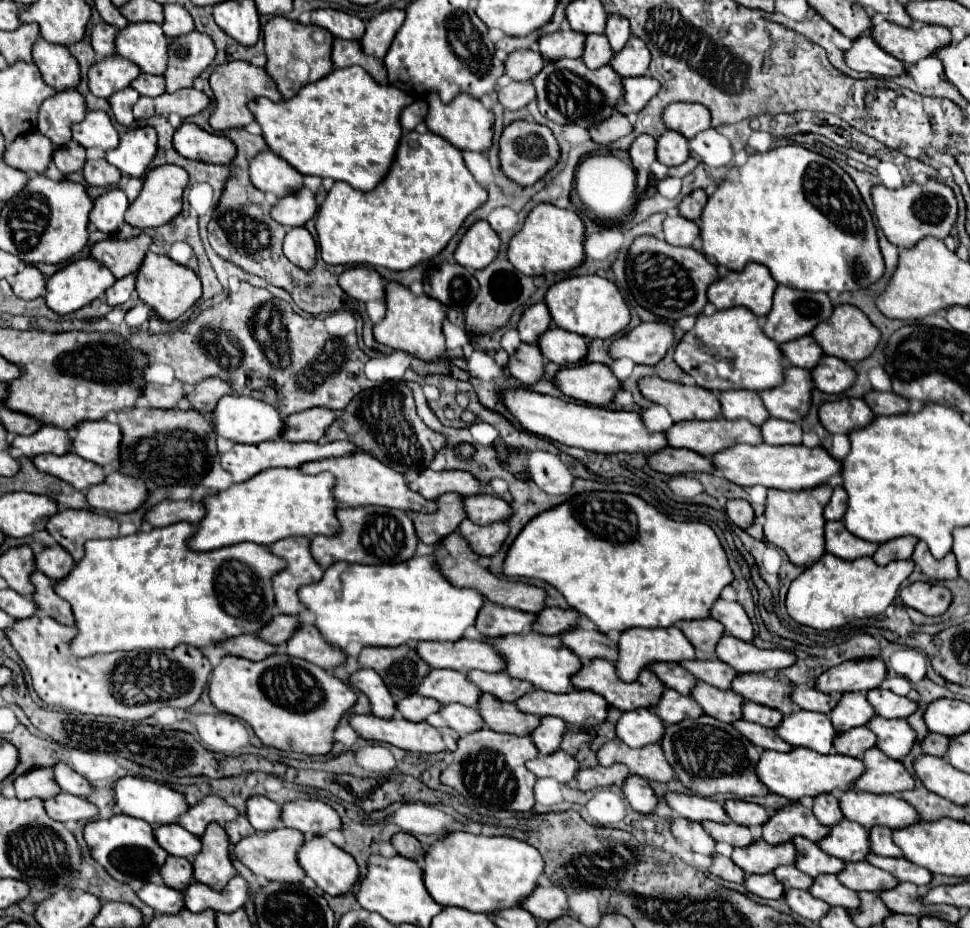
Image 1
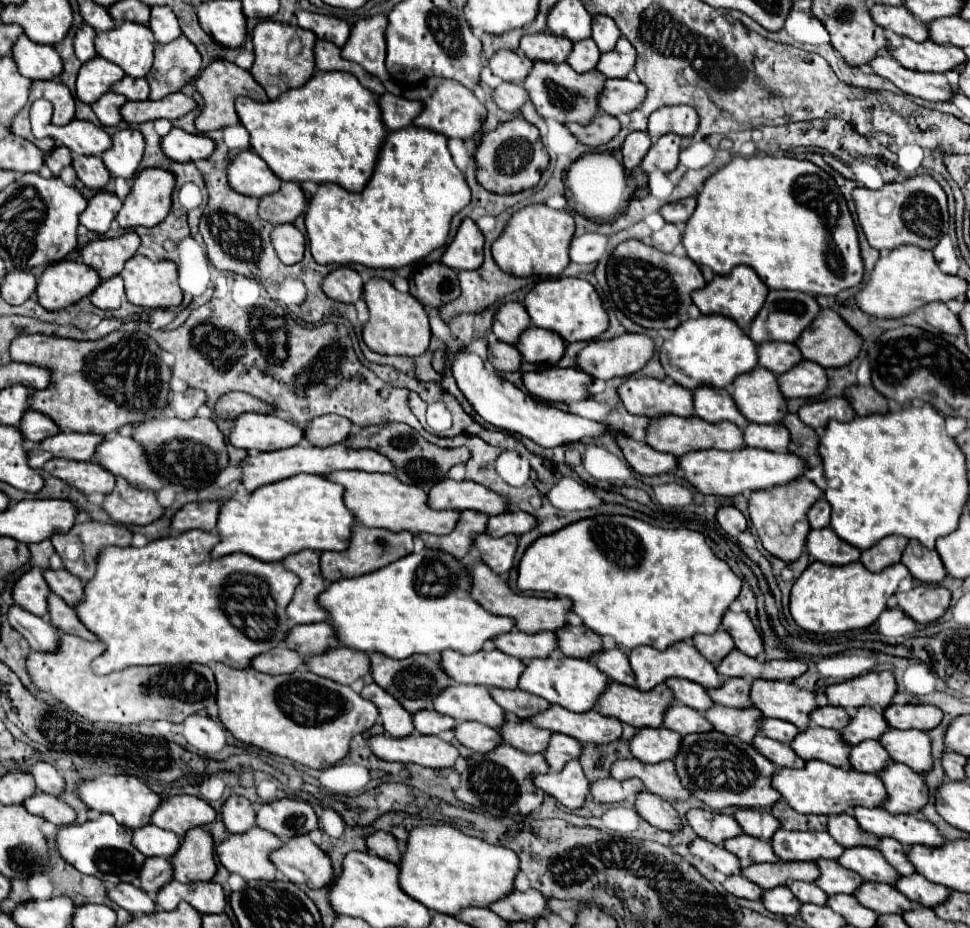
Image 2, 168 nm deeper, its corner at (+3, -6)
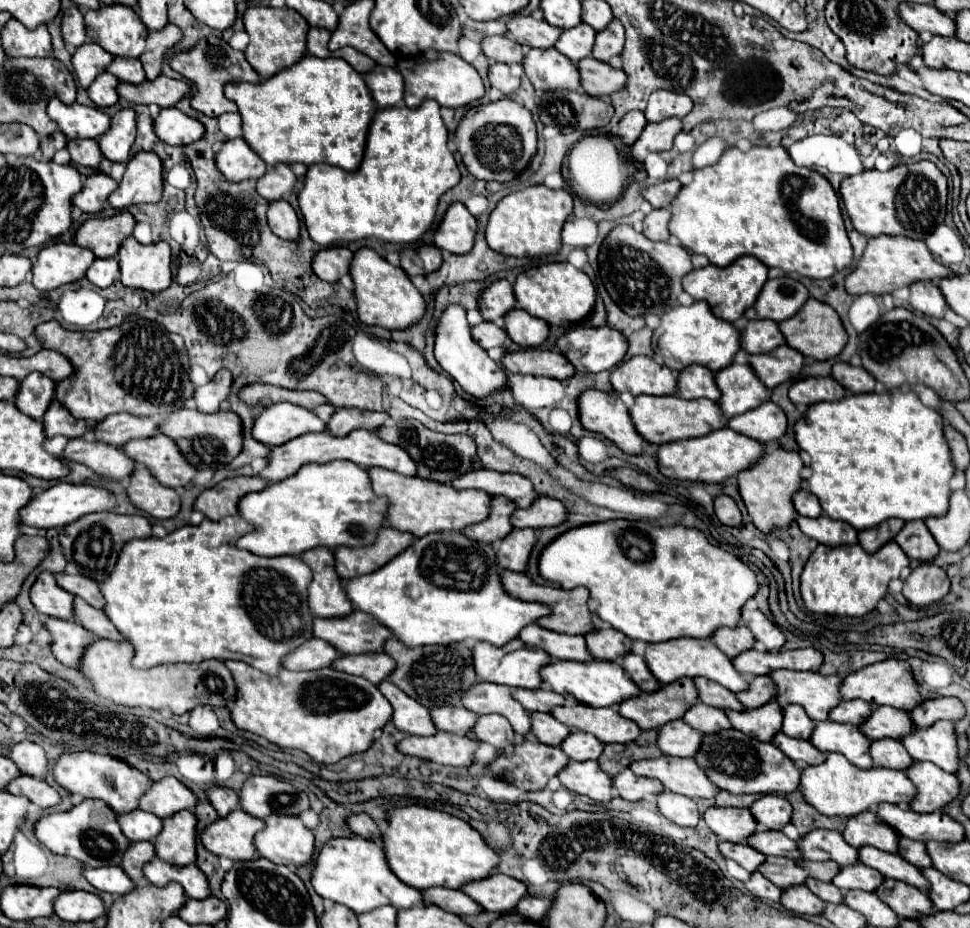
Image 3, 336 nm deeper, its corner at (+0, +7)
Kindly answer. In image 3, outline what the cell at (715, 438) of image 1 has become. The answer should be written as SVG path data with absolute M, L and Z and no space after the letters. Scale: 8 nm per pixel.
M641 395L635 399L635 405L629 409L631 419L637 427L637 431L655 445L671 443L677 439L691 439L691 437L701 437L709 435L711 431L717 431L725 427L725 415L721 413L719 405L709 401L709 399L697 399L689 401L677 395L665 395L665 397L655 397L655 395Z

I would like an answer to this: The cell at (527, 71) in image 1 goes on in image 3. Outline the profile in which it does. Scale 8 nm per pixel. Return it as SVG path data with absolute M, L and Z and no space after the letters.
M485 37L481 41L483 53L497 63L521 63L523 47L511 37Z

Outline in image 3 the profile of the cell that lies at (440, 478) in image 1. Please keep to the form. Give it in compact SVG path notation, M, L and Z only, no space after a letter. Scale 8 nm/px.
M475 469L451 481L455 489L479 489L491 495L505 495L517 507L529 507L535 499L533 483L515 473L497 473L487 469Z

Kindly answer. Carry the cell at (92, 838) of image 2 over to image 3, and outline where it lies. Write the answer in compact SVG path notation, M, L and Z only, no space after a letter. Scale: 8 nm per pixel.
M85 799L75 805L71 811L45 815L35 825L37 839L57 855L69 855L85 863L87 867L105 867L105 865L121 865L125 851L131 841L121 833L117 813L111 805L101 799Z

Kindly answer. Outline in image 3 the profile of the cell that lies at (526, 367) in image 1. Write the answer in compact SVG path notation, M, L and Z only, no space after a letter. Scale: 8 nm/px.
M481 323L481 325L475 325L471 329L473 333L473 339L483 347L483 349L491 349L491 347L503 347L505 341L507 341L507 331L495 323Z

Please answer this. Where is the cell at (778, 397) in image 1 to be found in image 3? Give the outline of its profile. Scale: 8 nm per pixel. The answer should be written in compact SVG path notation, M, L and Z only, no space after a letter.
M733 363L729 369L721 369L715 381L723 393L719 407L729 419L769 401L769 389L761 383L751 365Z

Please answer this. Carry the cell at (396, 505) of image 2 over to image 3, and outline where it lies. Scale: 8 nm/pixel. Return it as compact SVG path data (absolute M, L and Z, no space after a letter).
M369 467L371 487L377 497L387 499L385 519L393 529L411 531L415 537L423 537L435 531L461 531L467 525L483 521L489 515L489 493L483 491L457 491L451 485L421 479L421 477L405 477L397 471Z

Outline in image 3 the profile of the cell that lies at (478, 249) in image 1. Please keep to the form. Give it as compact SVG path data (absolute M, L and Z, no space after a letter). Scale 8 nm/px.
M453 203L447 209L435 233L435 245L449 253L463 255L473 249L475 235L477 235L477 219L469 213L469 209L463 203Z

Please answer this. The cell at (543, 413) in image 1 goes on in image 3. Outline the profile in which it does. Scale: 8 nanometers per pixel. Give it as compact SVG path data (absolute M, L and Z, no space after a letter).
M451 305L441 315L437 325L437 339L435 339L435 359L437 363L451 375L453 381L461 385L461 389L477 399L485 399L497 391L507 389L509 373L501 367L501 363L493 361L475 339L471 339L471 325L467 323L465 309L461 305Z

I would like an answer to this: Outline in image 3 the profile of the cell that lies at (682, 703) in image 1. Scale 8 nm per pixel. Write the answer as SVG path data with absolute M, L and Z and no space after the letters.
M697 701L693 707L689 707L685 711L683 721L701 733L719 733L721 729L731 727L725 711L705 705L701 701Z

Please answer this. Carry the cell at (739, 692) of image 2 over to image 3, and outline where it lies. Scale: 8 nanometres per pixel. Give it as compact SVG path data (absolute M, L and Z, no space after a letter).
M763 675L763 677L753 677L749 683L749 689L737 693L737 699L741 701L743 707L753 709L753 707L759 707L759 705L765 705L767 701L771 701L773 693L775 693L773 681L767 675Z

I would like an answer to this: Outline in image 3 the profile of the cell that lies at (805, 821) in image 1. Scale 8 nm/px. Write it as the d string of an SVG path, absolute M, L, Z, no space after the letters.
M813 829L799 841L799 851L803 859L809 861L837 861L841 867L857 861L857 849L853 849L839 831L833 829Z

